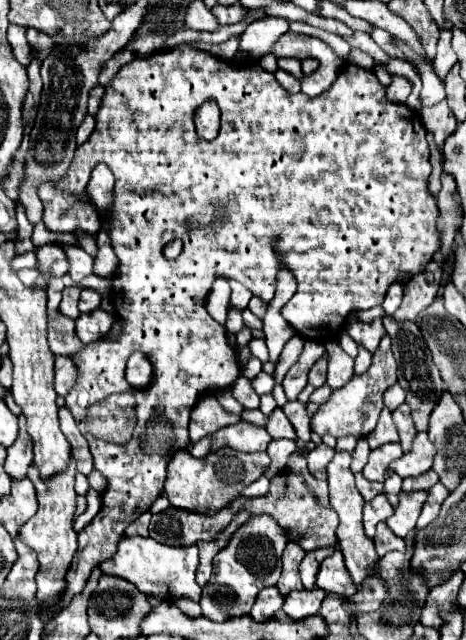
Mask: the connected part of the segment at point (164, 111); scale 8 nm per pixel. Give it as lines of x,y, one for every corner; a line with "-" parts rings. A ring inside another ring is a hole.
181,44
173,50
161,50
149,58
141,58
141,60
133,60
129,62
127,66
123,66
113,82
105,88
105,94
101,98
101,106
99,106
99,112
95,114
95,130
91,134
91,140
87,140
85,144
81,144
75,152
75,160
71,162
71,166
65,175
55,182
55,186
59,190
69,190
69,194
85,194
85,188
89,184
89,178
91,178
91,170
97,166
97,164
105,164
109,166
109,170
113,172
115,176
115,190
113,190
113,206
109,208
107,212
107,218
109,218
109,240
111,240
111,246
119,258
119,268
115,270
115,274
111,276
111,290
113,290
113,296
117,296
117,300
111,300
113,306
115,306
115,316
121,318
121,330
115,338
109,340
97,340
97,342
91,342
87,346
83,346
79,352
75,352
71,358
73,358
73,364
77,366
77,386
73,386
73,390
69,390
69,394
65,396
65,402
67,402
67,408
69,412
73,414
75,420
85,420
87,416
87,408
111,394
117,394
117,392
133,392
135,400
137,400
137,406
135,406
135,412
137,412
137,426
135,426
135,434
133,434
133,440
129,440
125,446
123,444
117,444
113,446
111,442
105,442
105,440
99,440
99,438
91,438
89,440
89,446
91,446
91,454
93,454
93,462
95,462
95,470
99,470
103,476
107,476
107,490
113,490
113,508
107,508
103,506
99,510
99,514
93,518
91,524
87,524
81,532
79,532
79,550
73,558
73,564
67,572
67,590
61,598
61,604
57,606
63,608
71,602
71,598
75,594
79,594
91,574
91,570
95,566
99,566
103,560
111,558
117,550
117,544
119,540
123,538
123,532
125,528
137,518
141,516
145,510
149,510
151,502
157,500
157,496
161,494
163,490
163,484
165,484
165,478
167,478
167,464
169,460
173,458
173,454
177,450
183,450
189,446
189,430
187,430
187,410
191,410
197,402
199,396
211,392
211,390
223,390
223,388
229,388
233,386
233,382
237,380
239,376
239,364
237,364
237,356
235,356
235,350
227,344
227,330
221,328
219,322
215,322
209,312
205,308
205,300
207,300
207,294
211,290
211,282
217,278
217,274
229,274
229,278
241,278
241,284
245,284
253,296
261,298
263,302
269,302
275,294
275,276
279,272
281,266
289,268
295,276
297,276
297,292
295,296
285,304
285,312
281,314
293,328
299,336
307,338
307,340
323,340
323,338
335,338
343,328
345,324
345,318
353,312
353,310
367,310
367,308
373,308
373,306
379,306
385,298
385,292
387,288
397,282
397,276
401,272
409,272
409,274
419,274
425,270
425,266
431,262
433,254
439,250
439,234
437,234
437,216
439,216
439,208
437,208
437,200
429,194
427,190
427,178
431,174
431,164
429,164
429,146
427,146
427,140
425,140
425,126
421,122
421,116
417,110
409,110
405,104
393,104
385,98
385,90
383,86
379,84
377,76
371,72
371,70
363,70
361,66
355,66
355,64
345,64
345,68
341,70
339,78
335,80
335,84
323,92
321,96
317,98
311,98
303,92
299,94
289,94
281,88
281,84
275,80
275,76
271,72
265,72
257,62
251,62
251,64
245,64
245,66
231,66
231,64
225,64
223,60
207,54
207,52
199,52
199,50
193,50
189,48
187,44
-
205,100
217,100
219,108
221,108
221,132
215,140
203,140
197,136
195,132
195,124
193,124
193,116
195,116
195,110
205,102
-
185,190
189,190
189,196
191,200
185,200
-
201,204
211,204
215,208
215,212
221,212
221,218
219,222
213,222
209,226
193,226
189,228
187,226
187,218
193,214
193,208
195,206
201,206
-
175,238
181,238
183,240
183,250
185,254
179,254
177,260
167,260
163,256
163,246
-
271,238
279,238
275,244
271,242
-
133,352
143,352
149,362
153,364
153,380
147,388
143,390
135,390
129,386
129,382
125,380
125,364
127,364
127,358
133,354

